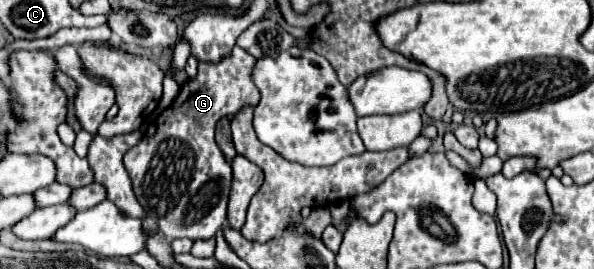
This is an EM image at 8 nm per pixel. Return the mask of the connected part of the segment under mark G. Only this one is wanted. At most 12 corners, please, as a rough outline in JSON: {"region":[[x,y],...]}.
{"region":[[234,45],[124,155],[168,239],[226,223],[220,117],[258,105]]}

